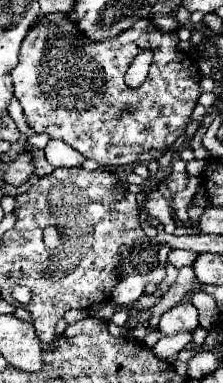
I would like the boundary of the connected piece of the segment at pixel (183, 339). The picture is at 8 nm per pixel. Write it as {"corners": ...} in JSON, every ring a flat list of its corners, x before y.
{"corners":[[177,332,173,336,161,336,161,340,153,346,153,352,163,360,171,360,173,354,183,350,183,346,191,340,193,340,193,332,191,334,189,332]]}

